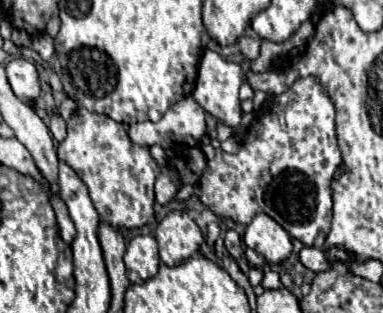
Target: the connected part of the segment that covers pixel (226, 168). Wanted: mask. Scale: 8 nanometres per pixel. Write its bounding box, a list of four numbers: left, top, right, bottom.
[199,76,341,248]

